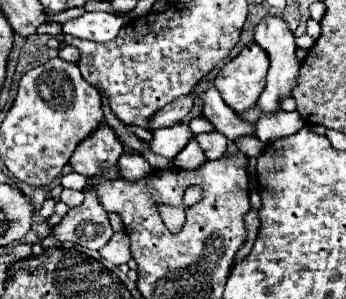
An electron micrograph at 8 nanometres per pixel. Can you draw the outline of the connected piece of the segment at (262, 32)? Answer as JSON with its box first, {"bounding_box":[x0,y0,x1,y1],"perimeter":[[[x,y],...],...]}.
{"bounding_box":[254,18,300,114],"perimeter":[[[264,18],[256,30],[254,30],[254,42],[268,54],[270,58],[270,68],[268,68],[268,82],[264,92],[260,94],[258,100],[258,108],[262,114],[270,114],[270,112],[278,112],[280,110],[280,102],[282,98],[290,96],[294,90],[294,84],[298,80],[298,72],[300,72],[300,60],[296,58],[296,44],[294,44],[294,34],[290,32],[288,24],[282,18]]]}

